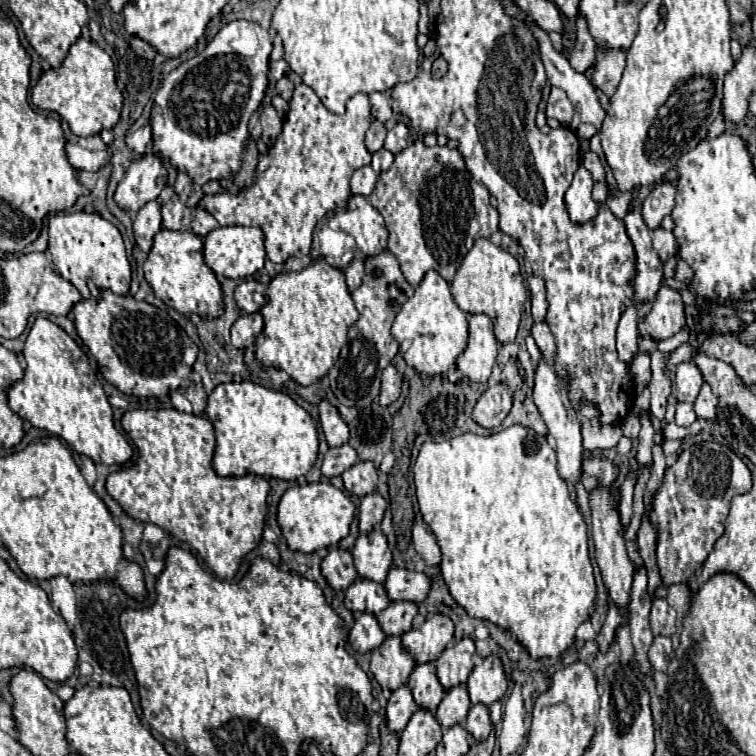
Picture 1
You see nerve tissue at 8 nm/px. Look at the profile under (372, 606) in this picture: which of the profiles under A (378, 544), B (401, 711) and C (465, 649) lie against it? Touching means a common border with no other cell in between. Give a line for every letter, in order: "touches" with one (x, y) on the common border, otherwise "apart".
A: touches (371, 579)
B: apart
C: apart

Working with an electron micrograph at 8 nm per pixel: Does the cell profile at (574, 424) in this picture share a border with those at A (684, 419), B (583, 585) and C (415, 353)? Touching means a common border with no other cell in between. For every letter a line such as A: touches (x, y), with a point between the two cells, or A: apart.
A: apart
B: touches (557, 468)
C: apart

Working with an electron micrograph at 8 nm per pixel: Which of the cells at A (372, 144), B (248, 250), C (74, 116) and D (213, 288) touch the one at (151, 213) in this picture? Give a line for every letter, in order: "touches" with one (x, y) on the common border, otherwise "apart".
A: apart
B: apart
C: apart
D: touches (152, 240)

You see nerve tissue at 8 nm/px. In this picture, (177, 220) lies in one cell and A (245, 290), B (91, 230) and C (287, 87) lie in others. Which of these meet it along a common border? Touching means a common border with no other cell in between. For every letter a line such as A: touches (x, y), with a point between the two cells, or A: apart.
A: apart
B: apart
C: apart

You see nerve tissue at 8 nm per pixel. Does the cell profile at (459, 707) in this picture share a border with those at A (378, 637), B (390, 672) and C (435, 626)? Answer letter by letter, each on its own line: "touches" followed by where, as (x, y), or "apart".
A: apart
B: apart
C: apart

